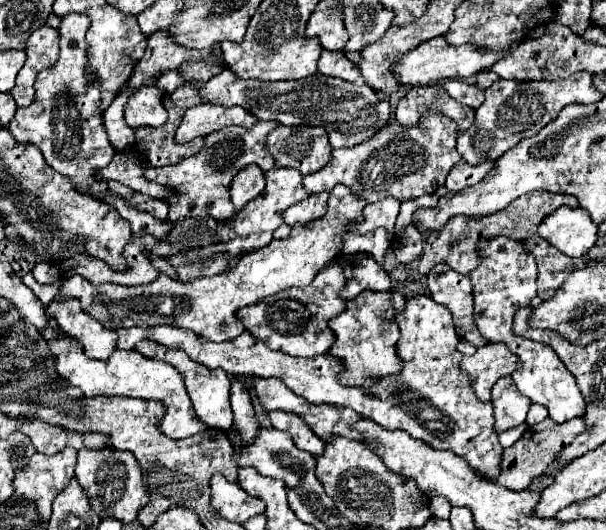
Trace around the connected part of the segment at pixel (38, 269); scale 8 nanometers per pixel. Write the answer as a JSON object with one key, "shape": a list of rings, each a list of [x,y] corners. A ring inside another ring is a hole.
{"shape":[[[44,262],[44,264],[36,264],[34,270],[32,270],[34,278],[40,282],[40,284],[50,284],[50,282],[56,282],[60,278],[60,272],[54,264],[50,262]]]}

